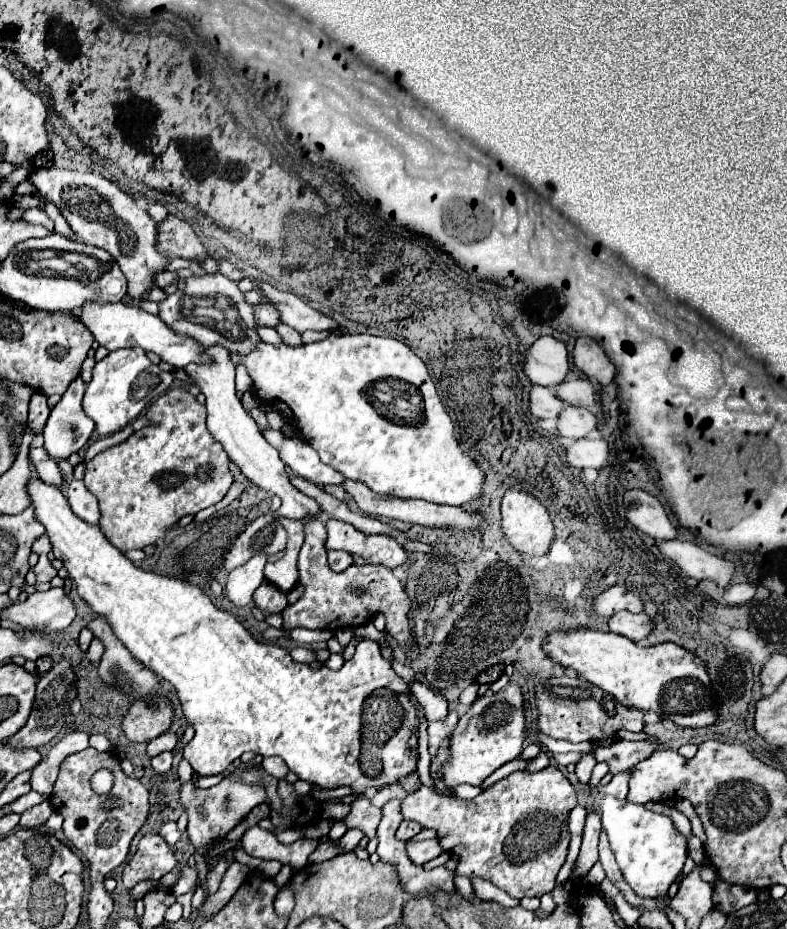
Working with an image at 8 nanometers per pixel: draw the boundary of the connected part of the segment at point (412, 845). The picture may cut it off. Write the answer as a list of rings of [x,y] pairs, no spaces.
[[[423,840],[423,842],[407,842],[407,854],[415,864],[425,864],[437,856],[441,856],[445,850],[439,846],[437,840]]]

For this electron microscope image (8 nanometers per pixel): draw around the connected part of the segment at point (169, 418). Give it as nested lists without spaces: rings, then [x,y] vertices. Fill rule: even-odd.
[[[173,388],[159,396],[147,410],[149,426],[135,432],[131,438],[127,438],[123,444],[113,446],[101,454],[97,454],[93,460],[89,460],[87,472],[85,472],[85,486],[97,496],[99,500],[99,526],[109,538],[109,542],[119,548],[121,552],[133,550],[133,548],[145,548],[149,544],[157,544],[157,540],[165,538],[165,532],[177,524],[187,514],[197,514],[199,510],[217,504],[225,498],[227,490],[233,484],[233,474],[229,472],[229,456],[223,450],[223,446],[209,434],[205,426],[205,406],[201,406],[195,396],[191,396],[183,388]],[[211,464],[213,472],[207,482],[201,482],[195,478],[195,470],[199,466]]]

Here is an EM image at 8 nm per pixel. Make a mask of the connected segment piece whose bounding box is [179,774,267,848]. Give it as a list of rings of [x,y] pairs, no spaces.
[[[227,774],[221,780],[221,784],[213,786],[213,788],[207,788],[207,790],[197,788],[193,782],[181,784],[179,802],[187,810],[187,818],[189,818],[187,834],[189,834],[189,840],[195,844],[195,848],[199,848],[203,844],[209,844],[213,840],[217,840],[217,842],[223,840],[227,836],[227,832],[233,830],[239,824],[239,820],[245,814],[251,812],[251,808],[255,808],[257,804],[265,802],[265,798],[267,798],[267,794],[265,794],[265,790],[261,786],[243,784],[233,774]]]

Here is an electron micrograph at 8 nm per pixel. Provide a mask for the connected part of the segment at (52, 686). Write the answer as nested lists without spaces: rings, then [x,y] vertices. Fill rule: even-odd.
[[[67,660],[57,662],[37,682],[37,696],[35,696],[33,710],[31,710],[27,724],[15,736],[11,736],[5,744],[9,744],[11,748],[39,748],[39,746],[45,746],[47,742],[51,742],[59,734],[63,720],[71,714],[71,700],[75,698],[75,692],[77,692],[77,688],[75,688],[75,678],[71,678],[71,664]]]

